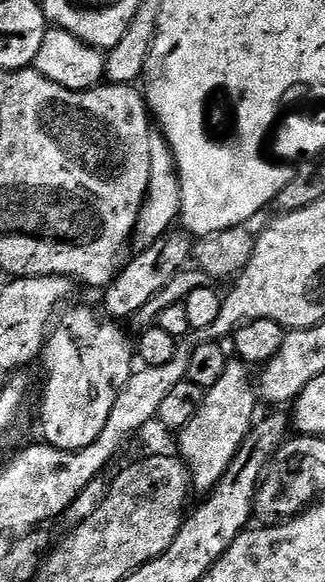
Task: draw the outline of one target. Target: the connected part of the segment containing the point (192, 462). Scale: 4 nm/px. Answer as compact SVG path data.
M227 360L218 381L205 390L204 399L194 417L179 432L179 456L188 468L193 490L201 495L209 494L223 479L254 426L258 397L253 382L252 385L250 383L249 371L244 361Z

